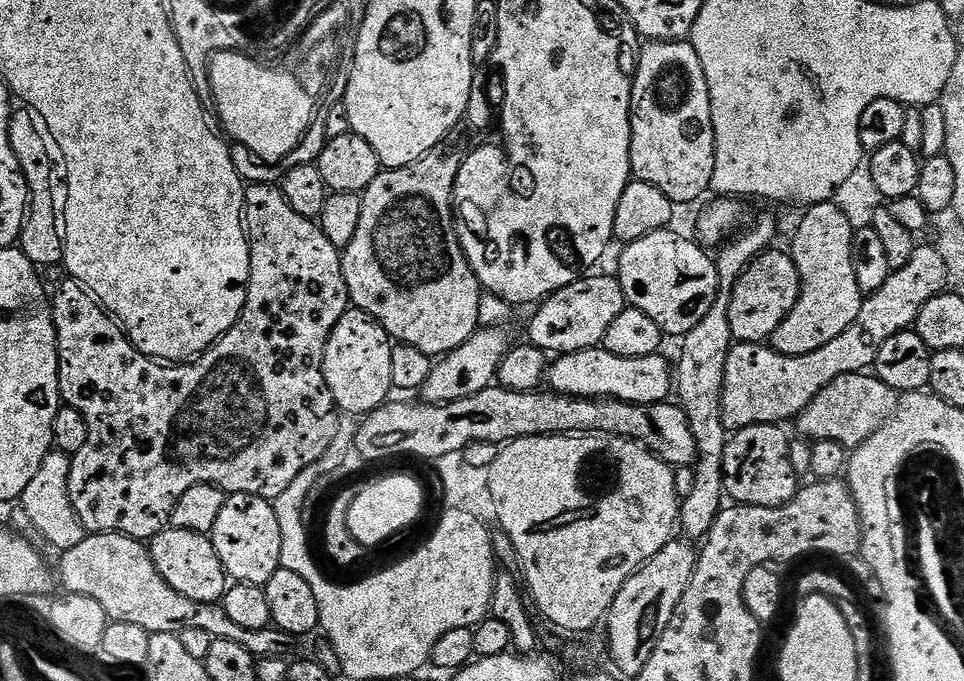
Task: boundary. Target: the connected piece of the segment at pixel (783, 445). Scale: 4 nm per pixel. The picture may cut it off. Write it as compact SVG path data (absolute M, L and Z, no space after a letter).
M759 424L743 428L740 432L731 433L722 458L722 474L724 475L722 488L727 499L729 496L729 501L750 506L762 506L763 508L778 508L781 504L790 503L796 497L798 475L792 468L792 459L788 453L790 436L784 433L784 430L779 424Z

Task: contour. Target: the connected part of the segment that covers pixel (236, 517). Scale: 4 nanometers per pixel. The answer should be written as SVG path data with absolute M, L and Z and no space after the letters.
M241 492L229 495L210 535L214 550L218 550L218 558L222 558L222 566L233 581L263 586L281 567L282 530L278 527L278 518L270 500Z

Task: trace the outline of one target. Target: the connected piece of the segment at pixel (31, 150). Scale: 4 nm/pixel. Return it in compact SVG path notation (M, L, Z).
M27 106L12 113L10 142L14 146L14 154L24 172L30 193L30 211L26 217L24 233L18 241L19 247L26 258L30 258L30 262L41 269L52 268L55 264L63 265L66 226L62 205L70 192L68 161L64 158L64 149L58 146L54 134L50 134L50 126L46 126L42 114Z

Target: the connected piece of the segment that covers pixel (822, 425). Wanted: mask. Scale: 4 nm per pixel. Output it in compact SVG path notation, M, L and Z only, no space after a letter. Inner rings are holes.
M855 372L842 374L842 378L834 378L806 410L802 410L794 421L801 437L809 441L829 440L838 442L846 450L855 450L859 444L866 442L884 425L892 415L894 393L891 388L878 379L875 374Z

